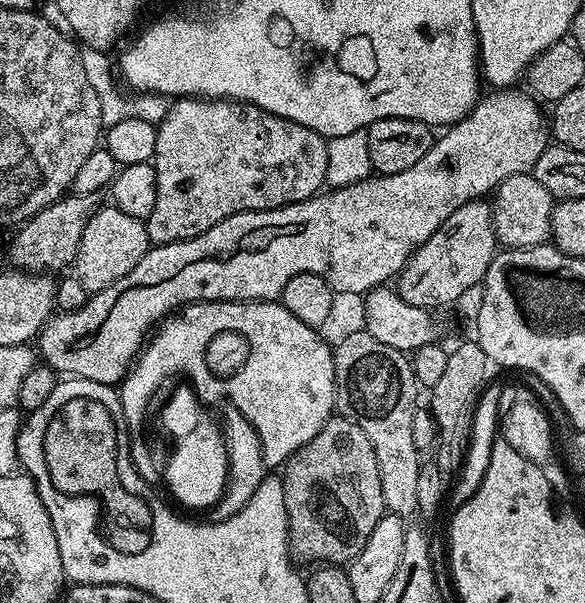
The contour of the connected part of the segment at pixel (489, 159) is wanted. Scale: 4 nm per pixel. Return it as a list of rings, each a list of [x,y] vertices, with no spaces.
[[[508,87],[498,91],[491,91],[488,97],[486,94],[476,103],[474,109],[467,116],[456,121],[454,125],[444,132],[447,133],[444,137],[436,136],[431,149],[425,151],[425,155],[421,159],[417,159],[417,163],[413,163],[413,167],[409,167],[405,171],[372,175],[366,177],[364,181],[358,181],[340,189],[320,192],[318,195],[308,199],[308,201],[282,205],[280,209],[256,209],[253,213],[238,213],[229,219],[225,219],[217,227],[213,227],[196,237],[191,237],[187,241],[174,241],[168,245],[156,245],[148,249],[146,255],[141,259],[141,263],[137,263],[137,267],[133,267],[133,271],[129,271],[129,275],[117,279],[117,283],[105,287],[100,293],[90,294],[85,307],[81,307],[77,311],[69,311],[68,313],[59,313],[52,316],[38,333],[38,356],[46,364],[50,365],[56,374],[84,377],[102,385],[115,387],[118,386],[118,381],[126,375],[127,368],[130,365],[132,368],[133,362],[140,356],[148,334],[164,319],[170,318],[171,314],[180,307],[192,305],[194,301],[269,301],[278,298],[282,294],[285,283],[289,283],[289,279],[293,279],[293,275],[301,275],[302,273],[321,275],[321,279],[328,281],[331,284],[331,288],[339,295],[343,295],[343,293],[366,295],[373,289],[386,286],[390,282],[387,281],[390,277],[391,280],[398,278],[399,274],[403,272],[403,268],[407,266],[407,261],[414,255],[415,250],[421,248],[439,230],[441,223],[445,223],[445,219],[449,219],[449,215],[453,215],[453,211],[457,211],[457,207],[465,207],[465,203],[486,198],[488,194],[498,189],[500,183],[513,175],[531,173],[534,170],[537,159],[541,159],[541,155],[546,151],[549,144],[549,125],[545,120],[545,113],[539,110],[541,108],[540,102],[534,96],[528,95],[526,92],[524,93],[519,90],[519,87]]]

